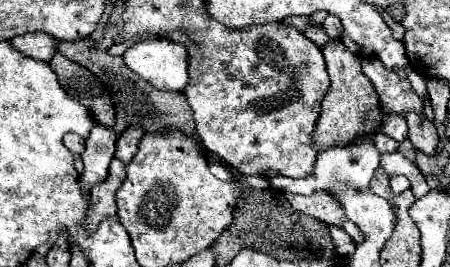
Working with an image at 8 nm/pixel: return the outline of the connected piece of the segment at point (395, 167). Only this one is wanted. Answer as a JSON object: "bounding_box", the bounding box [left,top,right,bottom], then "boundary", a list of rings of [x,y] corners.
{"bounding_box":[380,152,430,198],"boundary":[[[400,152],[394,154],[382,154],[380,166],[386,170],[386,174],[404,174],[410,184],[414,186],[414,196],[422,198],[424,194],[430,192],[430,186],[426,182],[426,178],[422,176],[422,172],[416,168],[414,162],[408,162]]]}

